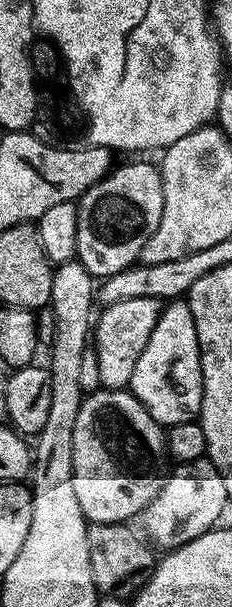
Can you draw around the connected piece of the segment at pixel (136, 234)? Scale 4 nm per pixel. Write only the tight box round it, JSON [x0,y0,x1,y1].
[76,163,163,278]

